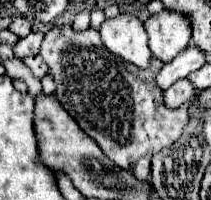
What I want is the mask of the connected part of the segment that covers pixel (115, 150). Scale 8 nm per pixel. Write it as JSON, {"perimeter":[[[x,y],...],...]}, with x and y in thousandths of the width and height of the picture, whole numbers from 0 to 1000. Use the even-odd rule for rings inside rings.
{"perimeter":[[[265,125],[246,135],[199,205],[190,275],[209,285],[218,325],[237,335],[256,405],[265,405],[265,485],[294,515],[294,535],[360,595],[360,615],[408,655],[417,685],[436,685],[493,775],[578,855],[616,855],[654,905],[711,895],[711,795],[768,755],[777,735],[806,735],[863,665],[891,605],[891,525],[919,505],[919,485],[863,525],[863,545],[787,545],[768,535],[768,455],[730,425],[730,365],[768,335],[768,315],[720,305],[711,345],[664,345],[654,365],[607,355],[607,315],[569,285],[540,285],[512,265],[512,245],[474,205],[474,165],[455,145],[408,145],[389,165],[351,165],[332,125]]]}

